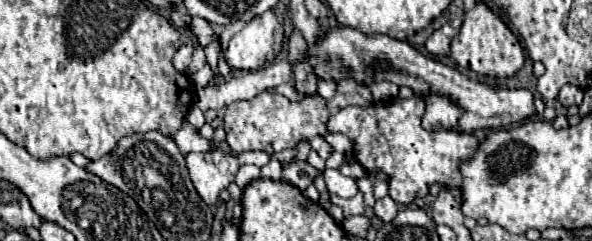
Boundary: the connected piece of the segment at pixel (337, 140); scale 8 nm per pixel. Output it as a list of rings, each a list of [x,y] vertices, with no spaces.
[[[328,133],[328,135],[326,135],[326,141],[334,147],[334,151],[344,151],[344,153],[350,153],[350,151],[352,151],[352,141],[350,141],[346,135]]]

